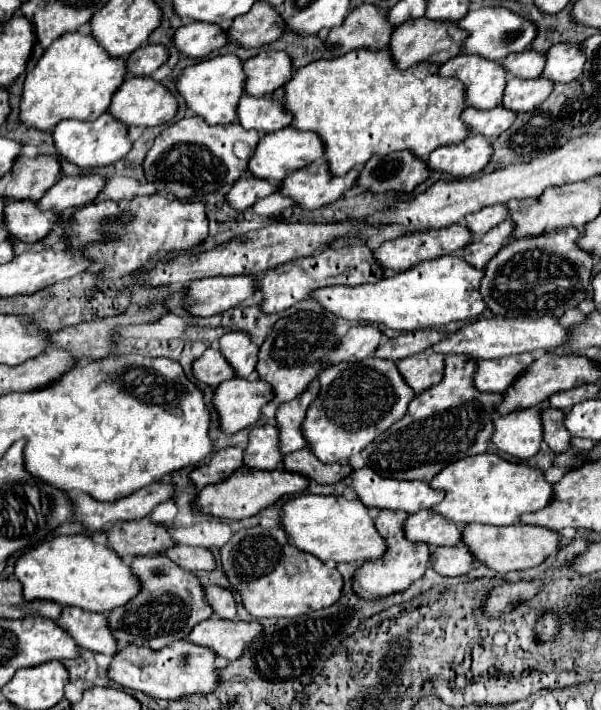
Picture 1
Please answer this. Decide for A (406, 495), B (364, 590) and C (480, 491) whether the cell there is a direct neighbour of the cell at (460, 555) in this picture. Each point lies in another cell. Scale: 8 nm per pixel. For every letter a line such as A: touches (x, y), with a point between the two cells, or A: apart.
A: apart
B: touches (430, 556)
C: apart

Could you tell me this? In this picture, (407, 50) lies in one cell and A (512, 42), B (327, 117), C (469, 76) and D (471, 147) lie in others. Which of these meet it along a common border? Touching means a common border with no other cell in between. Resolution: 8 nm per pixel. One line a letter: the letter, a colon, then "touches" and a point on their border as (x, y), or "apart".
A: touches (463, 38)
B: touches (394, 65)
C: touches (448, 59)
D: apart

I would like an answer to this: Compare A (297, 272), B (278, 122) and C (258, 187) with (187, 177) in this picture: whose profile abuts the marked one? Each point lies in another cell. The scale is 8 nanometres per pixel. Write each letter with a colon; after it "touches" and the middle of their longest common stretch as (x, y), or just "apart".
A: apart
B: touches (247, 128)
C: touches (235, 180)

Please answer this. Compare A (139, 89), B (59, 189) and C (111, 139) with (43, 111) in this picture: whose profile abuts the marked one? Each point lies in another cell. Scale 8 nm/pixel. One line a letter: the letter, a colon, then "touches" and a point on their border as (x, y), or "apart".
A: touches (114, 93)
B: apart
C: touches (78, 120)

